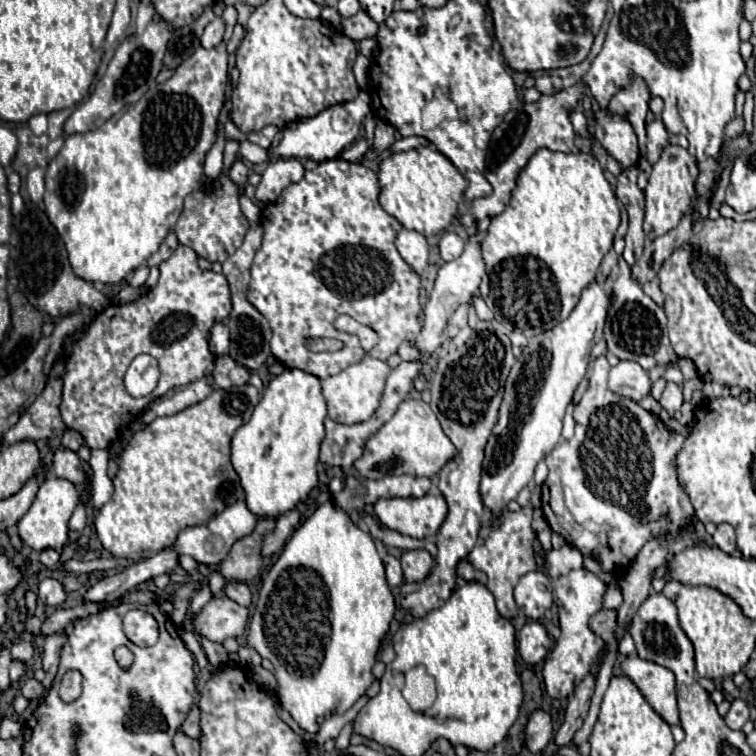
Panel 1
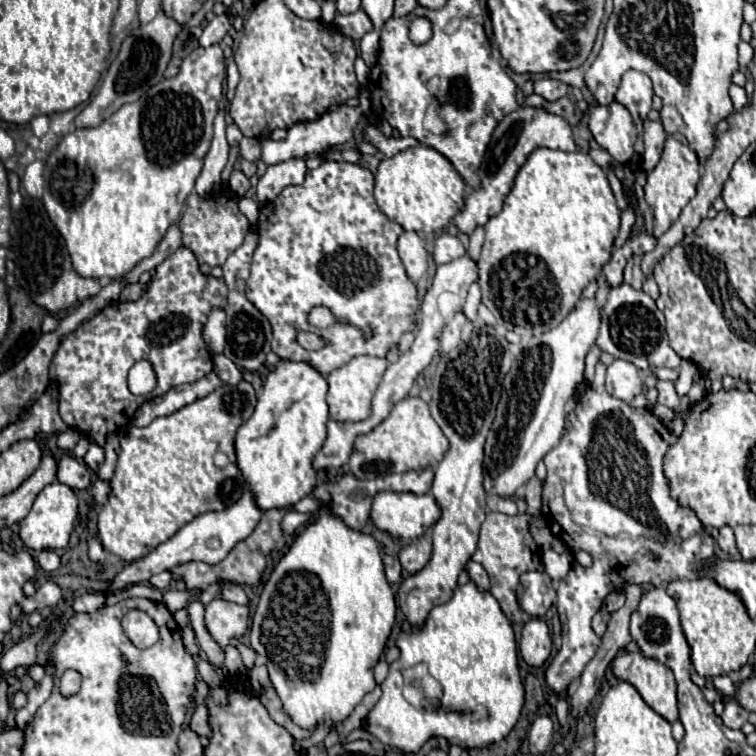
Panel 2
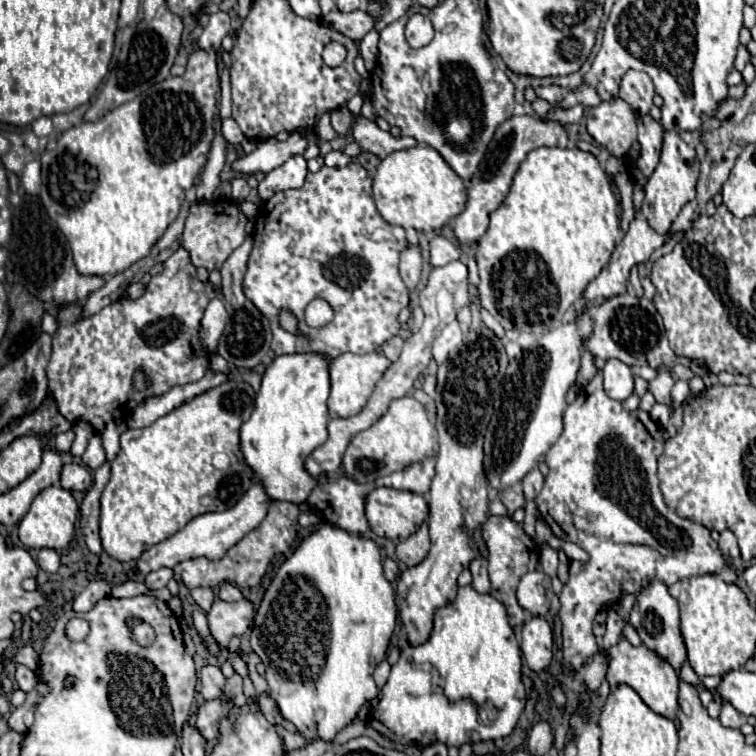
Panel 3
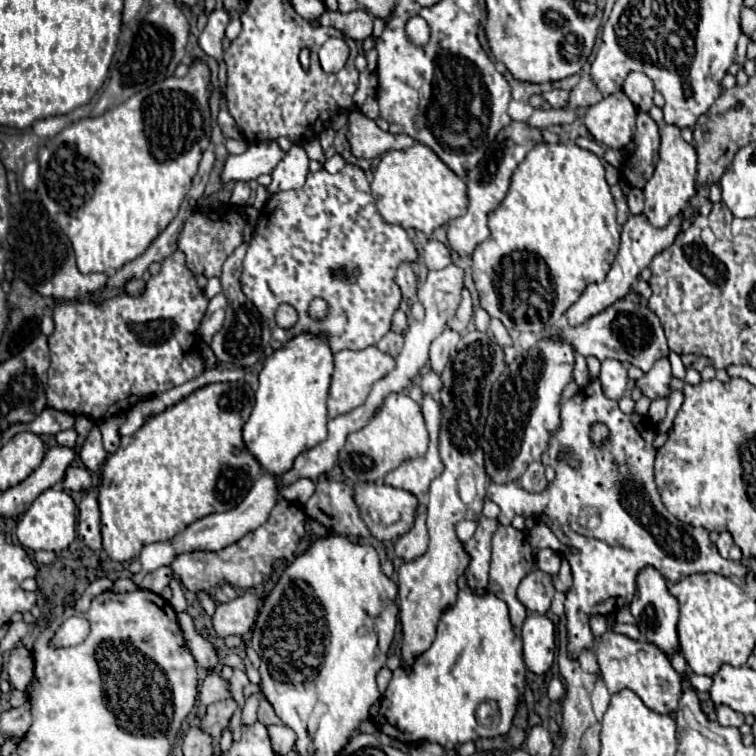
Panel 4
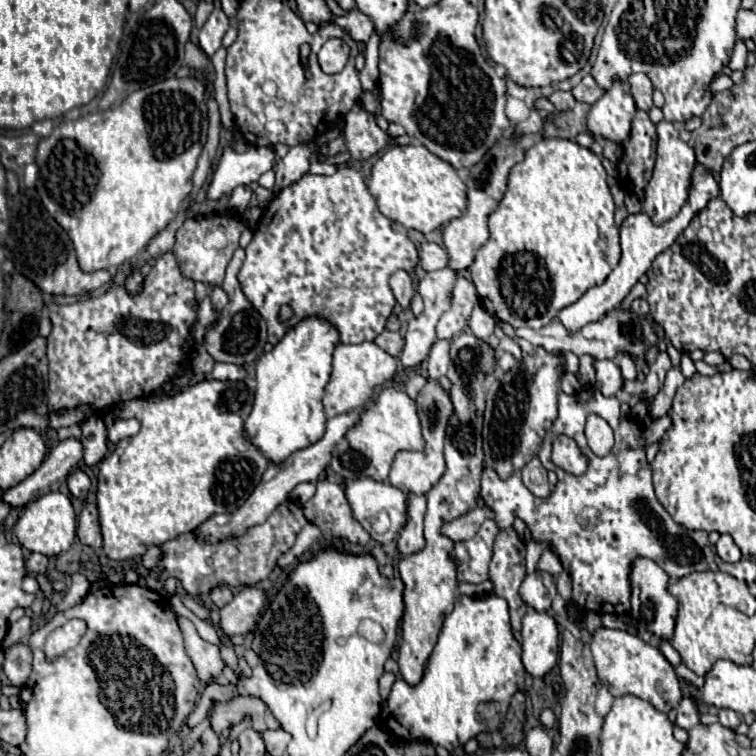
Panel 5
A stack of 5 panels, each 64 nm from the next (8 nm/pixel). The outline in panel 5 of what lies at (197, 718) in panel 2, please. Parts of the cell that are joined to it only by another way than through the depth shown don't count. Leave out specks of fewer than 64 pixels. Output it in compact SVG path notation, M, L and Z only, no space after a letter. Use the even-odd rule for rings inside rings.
M236 696L228 702L218 702L214 716L212 716L212 728L220 734L226 736L236 724L240 724L246 716L252 720L254 730L276 730L280 724L268 710L268 706L256 698L256 696Z

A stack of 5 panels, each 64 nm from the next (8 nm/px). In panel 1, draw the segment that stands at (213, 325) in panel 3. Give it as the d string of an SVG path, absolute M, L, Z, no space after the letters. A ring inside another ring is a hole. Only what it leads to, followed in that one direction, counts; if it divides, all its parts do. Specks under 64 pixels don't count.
M216 322L210 330L210 350L212 354L228 354L228 344L230 344L230 332L224 322Z

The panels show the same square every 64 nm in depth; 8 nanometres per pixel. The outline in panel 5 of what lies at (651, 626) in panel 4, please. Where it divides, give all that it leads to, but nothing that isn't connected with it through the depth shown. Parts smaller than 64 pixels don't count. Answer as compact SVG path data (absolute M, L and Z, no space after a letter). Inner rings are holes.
M636 558L630 568L630 588L632 588L632 616L656 638L672 638L676 622L676 598L668 592L668 574L648 558Z

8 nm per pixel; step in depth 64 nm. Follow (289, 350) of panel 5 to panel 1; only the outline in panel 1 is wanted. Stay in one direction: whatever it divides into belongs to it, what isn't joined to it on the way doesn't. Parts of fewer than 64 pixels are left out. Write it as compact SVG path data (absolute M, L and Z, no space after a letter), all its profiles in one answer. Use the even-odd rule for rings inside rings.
M288 368L282 374L272 376L268 386L264 388L262 400L254 408L252 418L244 426L240 426L232 436L232 466L240 476L240 484L246 492L248 508L254 514L266 516L266 518L278 518L284 512L294 510L294 506L300 500L304 500L318 484L316 464L318 464L320 444L326 434L324 432L326 416L328 416L328 410L322 396L320 378L298 368Z

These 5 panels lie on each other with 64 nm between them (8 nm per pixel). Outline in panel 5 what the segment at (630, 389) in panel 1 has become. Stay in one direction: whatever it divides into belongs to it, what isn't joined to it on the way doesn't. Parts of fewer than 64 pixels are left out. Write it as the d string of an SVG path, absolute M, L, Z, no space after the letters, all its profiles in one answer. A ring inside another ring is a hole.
M594 360L596 386L604 396L614 396L622 388L620 368L612 360Z

